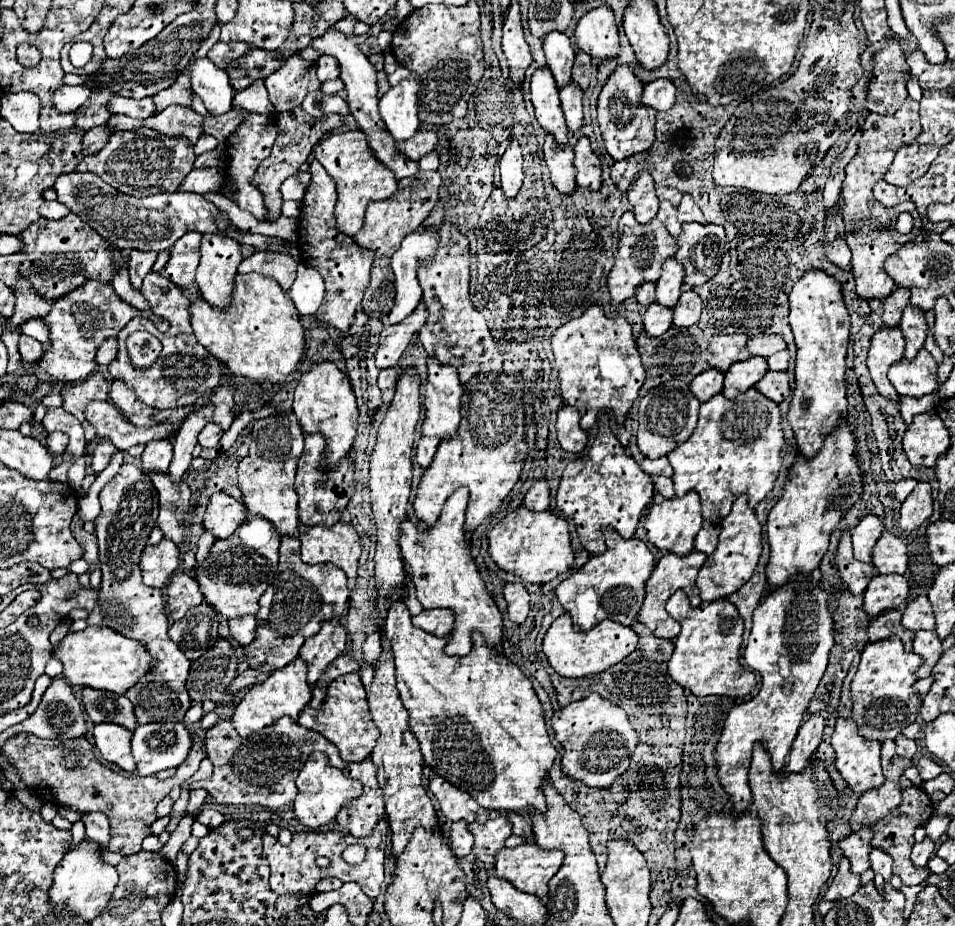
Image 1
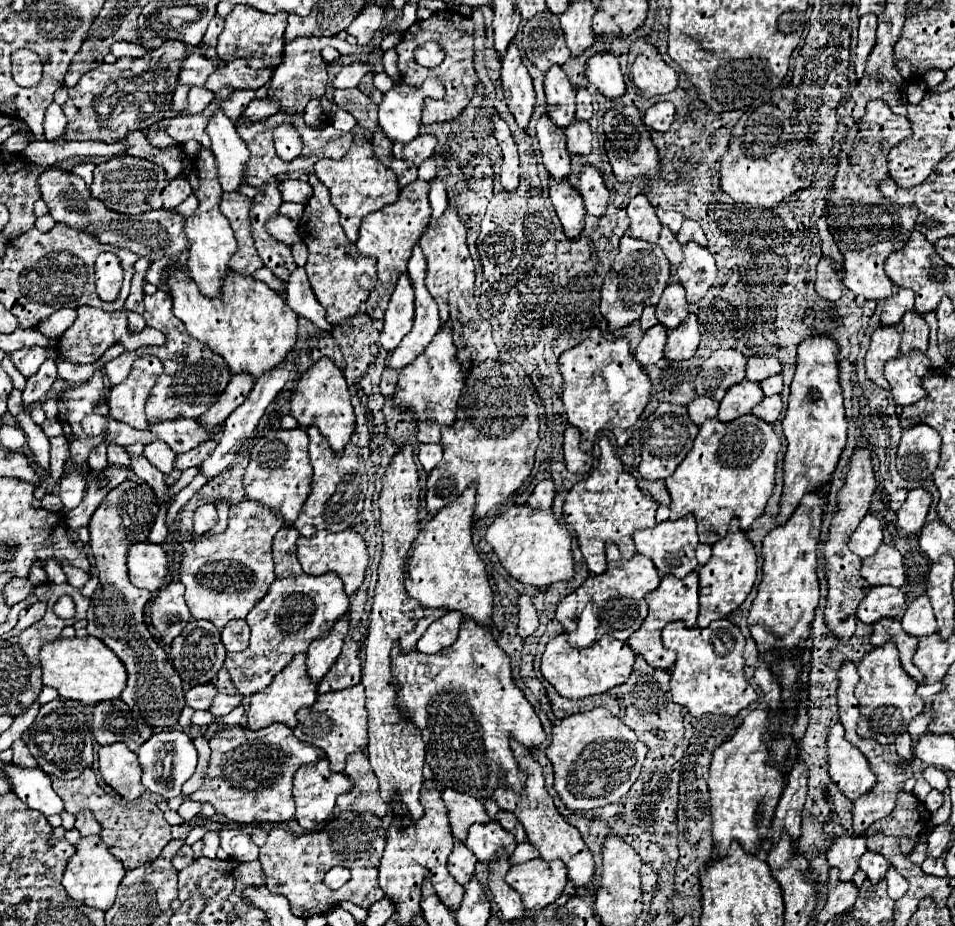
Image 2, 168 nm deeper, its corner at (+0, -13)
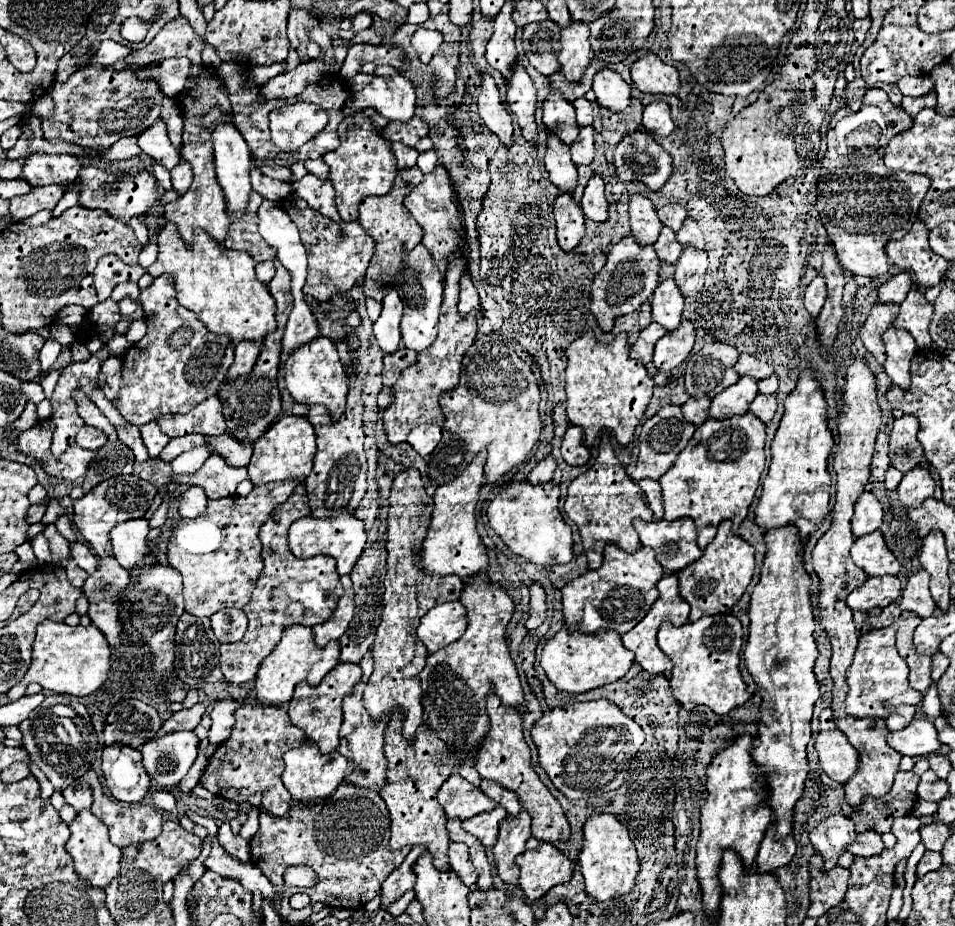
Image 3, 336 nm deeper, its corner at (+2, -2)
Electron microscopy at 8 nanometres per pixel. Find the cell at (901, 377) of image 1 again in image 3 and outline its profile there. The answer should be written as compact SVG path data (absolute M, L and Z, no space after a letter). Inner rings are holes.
M893 326L883 334L883 342L887 348L887 360L883 368L893 384L897 384L901 390L907 390L911 382L909 366L911 358L917 354L917 344L909 332L897 330Z

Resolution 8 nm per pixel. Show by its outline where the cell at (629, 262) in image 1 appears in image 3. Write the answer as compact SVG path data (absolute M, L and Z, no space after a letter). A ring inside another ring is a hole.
M631 234L623 236L607 254L607 264L595 276L591 286L591 310L601 326L601 330L609 332L613 328L613 318L635 312L643 302L651 298L659 284L659 268L661 262L651 244L641 246Z

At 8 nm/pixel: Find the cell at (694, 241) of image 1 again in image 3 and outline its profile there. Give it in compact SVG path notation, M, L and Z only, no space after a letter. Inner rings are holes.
M685 246L683 256L675 264L675 280L679 282L683 296L693 296L703 288L705 270L707 270L707 252L697 250L693 246Z

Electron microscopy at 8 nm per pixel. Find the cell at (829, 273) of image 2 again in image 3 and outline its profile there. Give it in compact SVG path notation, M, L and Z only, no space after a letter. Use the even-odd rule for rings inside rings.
M817 274L811 284L807 286L805 292L805 306L811 312L811 316L817 316L819 310L823 308L823 302L827 298L827 286L825 286L825 278L821 274Z

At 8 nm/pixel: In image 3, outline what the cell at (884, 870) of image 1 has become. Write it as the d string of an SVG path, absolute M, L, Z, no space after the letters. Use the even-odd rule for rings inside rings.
M871 830L863 832L857 836L855 844L851 844L849 852L855 856L879 856L883 852L883 840L879 834L875 834Z

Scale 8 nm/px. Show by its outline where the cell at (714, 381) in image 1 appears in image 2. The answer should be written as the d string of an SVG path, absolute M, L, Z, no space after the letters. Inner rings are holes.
M701 395L701 397L695 397L689 405L687 405L687 411L689 411L689 417L695 425L703 425L707 419L713 419L717 417L717 409L719 409L719 403L709 397L709 395Z

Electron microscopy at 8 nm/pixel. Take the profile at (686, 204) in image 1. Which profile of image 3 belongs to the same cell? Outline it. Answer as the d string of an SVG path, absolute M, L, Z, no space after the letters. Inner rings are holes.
M687 218L687 220L683 222L681 230L677 232L677 240L679 240L681 244L691 244L691 246L695 246L695 248L703 248L703 246L705 246L705 242L703 242L703 232L701 232L701 228L697 226L697 222L695 222L693 218Z

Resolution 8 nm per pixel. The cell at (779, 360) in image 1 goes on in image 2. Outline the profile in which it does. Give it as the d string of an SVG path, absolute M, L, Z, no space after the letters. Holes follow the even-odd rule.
M775 375L775 377L769 377L769 379L761 381L759 385L761 385L765 395L779 395L783 391L783 377Z

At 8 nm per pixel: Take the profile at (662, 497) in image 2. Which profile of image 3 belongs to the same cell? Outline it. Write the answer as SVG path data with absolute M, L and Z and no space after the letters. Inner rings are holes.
M643 478L637 482L639 488L645 492L647 502L655 514L655 518L663 518L663 494L661 494L661 486L657 480L651 478Z

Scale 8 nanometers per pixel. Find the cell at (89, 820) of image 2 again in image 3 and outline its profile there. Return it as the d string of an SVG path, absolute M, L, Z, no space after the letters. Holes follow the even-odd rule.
M71 784L63 790L63 798L69 806L75 808L75 812L83 812L83 810L89 810L91 808L91 788L89 784Z

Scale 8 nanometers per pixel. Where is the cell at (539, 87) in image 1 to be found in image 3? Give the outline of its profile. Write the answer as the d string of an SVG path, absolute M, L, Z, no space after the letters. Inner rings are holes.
M549 132L547 136L547 150L545 150L545 170L551 176L551 182L561 192L573 192L577 186L577 170L569 154L569 146L563 144L555 134Z

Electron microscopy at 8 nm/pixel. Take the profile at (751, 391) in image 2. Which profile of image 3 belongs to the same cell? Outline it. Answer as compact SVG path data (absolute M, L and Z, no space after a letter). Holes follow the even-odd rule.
M741 376L737 384L731 384L711 400L709 416L721 420L735 414L745 414L757 394L757 382L751 376Z

